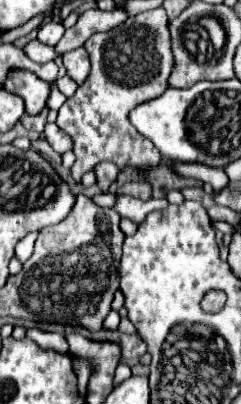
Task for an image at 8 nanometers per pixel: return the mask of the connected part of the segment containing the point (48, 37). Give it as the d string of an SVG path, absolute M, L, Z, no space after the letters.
M52 20L52 22L40 26L40 30L38 30L38 40L40 40L42 44L56 46L58 40L64 36L64 32L66 32L66 28L64 28L62 24L58 24L58 22Z

